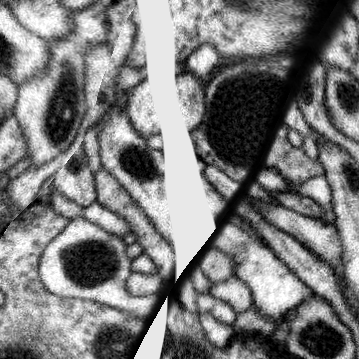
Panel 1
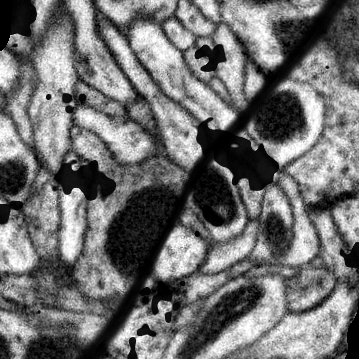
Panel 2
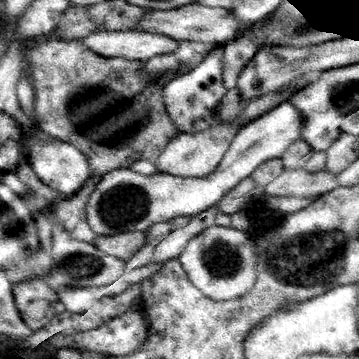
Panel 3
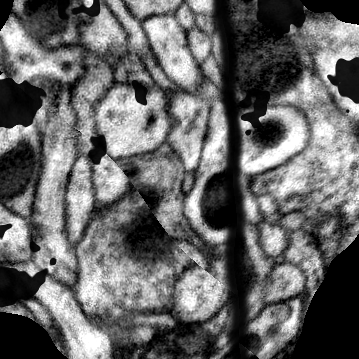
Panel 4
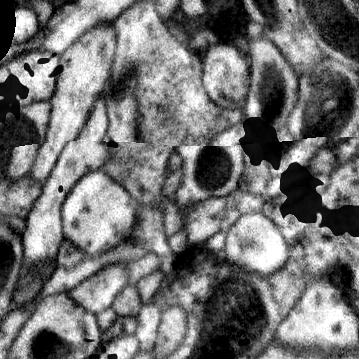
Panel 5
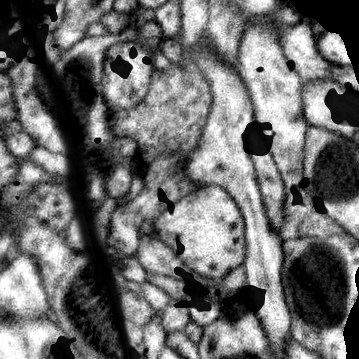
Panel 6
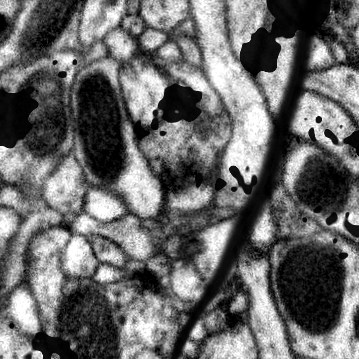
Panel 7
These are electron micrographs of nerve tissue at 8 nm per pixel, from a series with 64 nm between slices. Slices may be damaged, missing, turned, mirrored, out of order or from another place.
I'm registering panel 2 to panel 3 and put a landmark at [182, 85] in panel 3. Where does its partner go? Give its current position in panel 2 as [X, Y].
[115, 154]

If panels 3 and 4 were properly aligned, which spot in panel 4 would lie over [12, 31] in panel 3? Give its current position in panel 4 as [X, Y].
[73, 315]

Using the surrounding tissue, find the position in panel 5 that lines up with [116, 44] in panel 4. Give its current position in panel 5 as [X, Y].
[50, 263]

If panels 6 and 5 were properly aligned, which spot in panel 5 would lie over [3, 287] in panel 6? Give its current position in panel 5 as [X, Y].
[329, 304]

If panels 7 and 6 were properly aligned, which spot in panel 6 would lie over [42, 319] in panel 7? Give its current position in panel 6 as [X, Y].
[47, 280]

